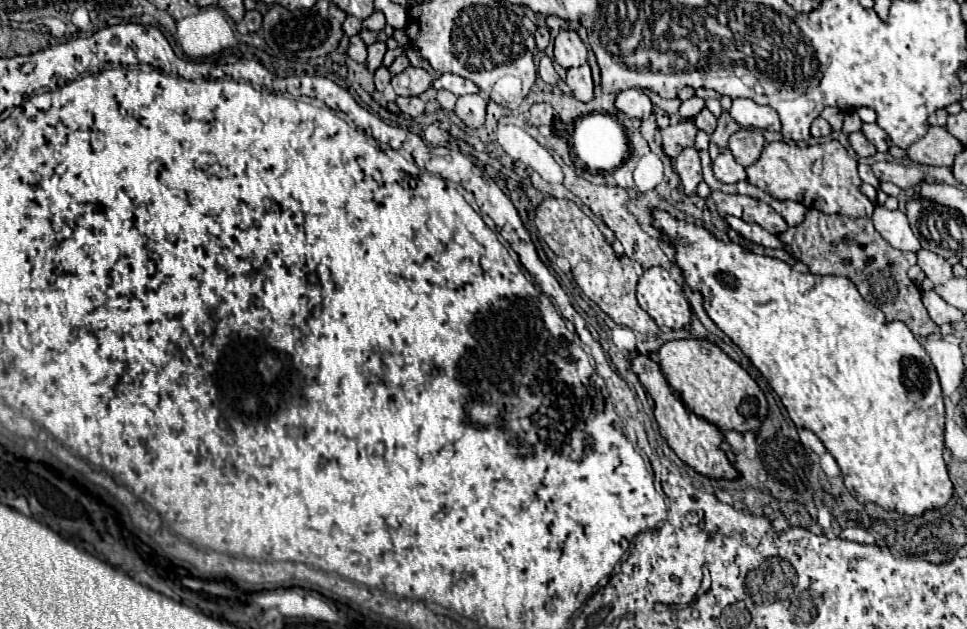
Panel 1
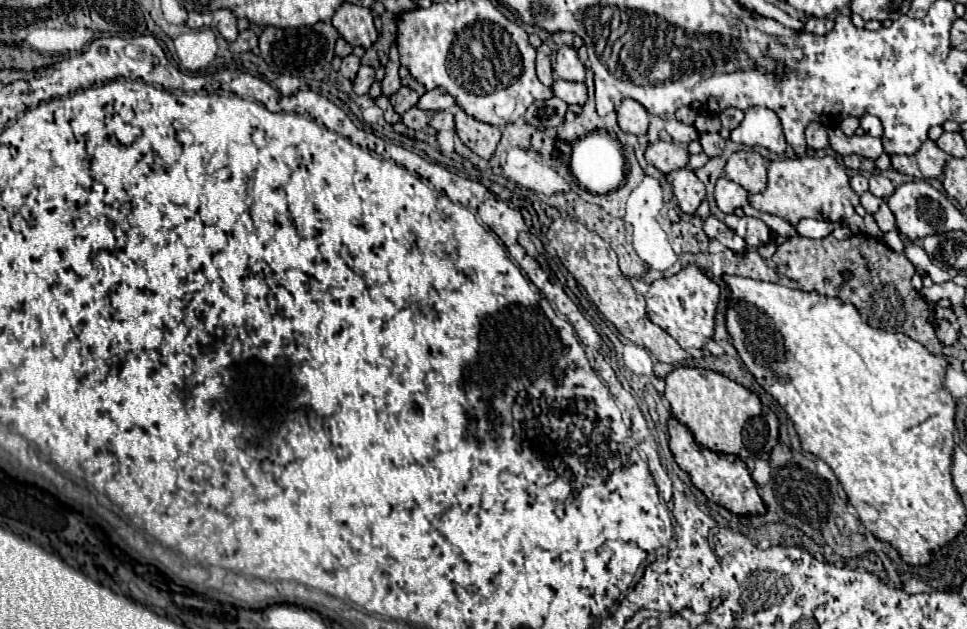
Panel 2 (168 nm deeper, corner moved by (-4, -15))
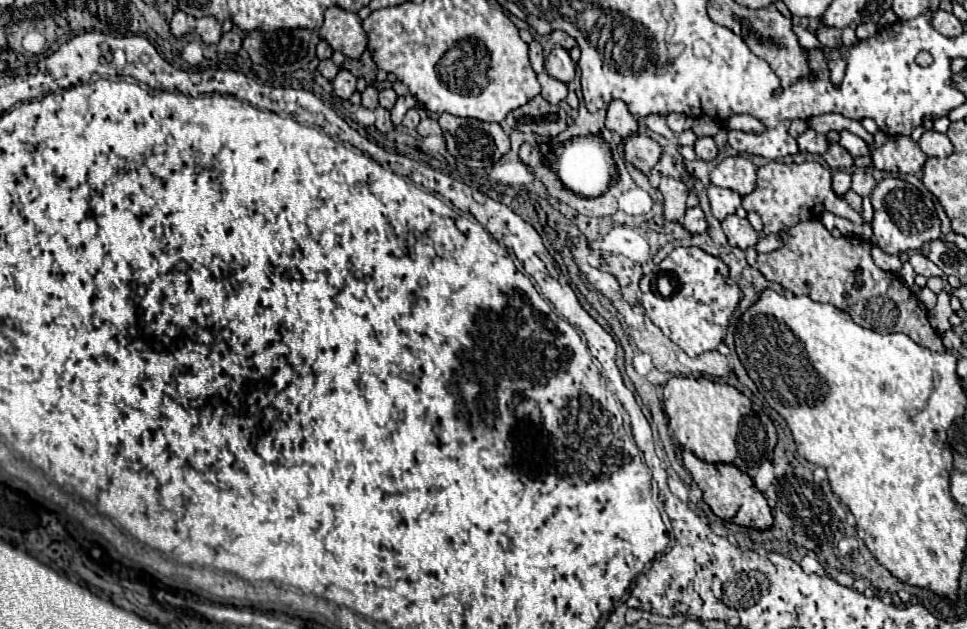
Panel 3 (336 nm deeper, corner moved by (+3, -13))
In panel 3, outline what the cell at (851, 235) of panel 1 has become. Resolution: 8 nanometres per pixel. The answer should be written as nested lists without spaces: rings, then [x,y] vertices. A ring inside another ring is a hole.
[[[820,220],[800,222],[788,230],[784,248],[758,254],[756,268],[772,282],[782,284],[796,296],[810,296],[816,302],[834,304],[846,310],[852,320],[878,334],[902,332],[916,344],[934,352],[946,352],[940,336],[928,322],[928,310],[920,306],[916,294],[892,272],[878,268],[872,260],[872,242],[862,238],[834,238]]]

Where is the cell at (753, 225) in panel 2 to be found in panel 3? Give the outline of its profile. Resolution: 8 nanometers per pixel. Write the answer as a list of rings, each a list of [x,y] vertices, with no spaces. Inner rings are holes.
[[[730,214],[722,220],[722,230],[728,236],[730,246],[738,246],[740,250],[756,246],[758,242],[758,232],[750,226],[746,218],[738,218],[736,214]]]

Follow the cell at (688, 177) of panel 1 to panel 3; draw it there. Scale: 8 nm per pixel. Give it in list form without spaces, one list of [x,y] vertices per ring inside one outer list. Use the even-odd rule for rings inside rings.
[[[664,176],[660,180],[660,192],[664,196],[664,218],[672,222],[682,222],[686,214],[686,198],[688,198],[688,186],[682,180],[676,180],[672,176]]]

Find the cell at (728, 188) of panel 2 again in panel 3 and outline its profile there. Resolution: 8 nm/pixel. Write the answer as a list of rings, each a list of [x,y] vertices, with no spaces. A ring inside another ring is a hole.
[[[710,184],[708,186],[708,200],[710,200],[710,206],[712,206],[712,214],[718,220],[724,220],[728,214],[736,212],[742,198],[740,198],[738,192],[734,192],[730,188],[720,188],[720,186]]]

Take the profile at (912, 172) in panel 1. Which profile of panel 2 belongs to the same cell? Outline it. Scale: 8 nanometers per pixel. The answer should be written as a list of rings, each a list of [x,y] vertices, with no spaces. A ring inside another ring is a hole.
[[[873,174],[869,178],[869,192],[873,196],[877,196],[877,198],[889,198],[893,194],[893,190],[895,190],[895,186],[891,184],[891,180],[887,180],[883,176],[877,176],[877,174]]]

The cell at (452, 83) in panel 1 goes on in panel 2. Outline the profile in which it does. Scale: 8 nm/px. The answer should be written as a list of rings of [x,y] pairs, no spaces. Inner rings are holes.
[[[443,88],[425,92],[417,102],[417,108],[421,110],[449,110],[451,106],[455,106],[455,100]]]

